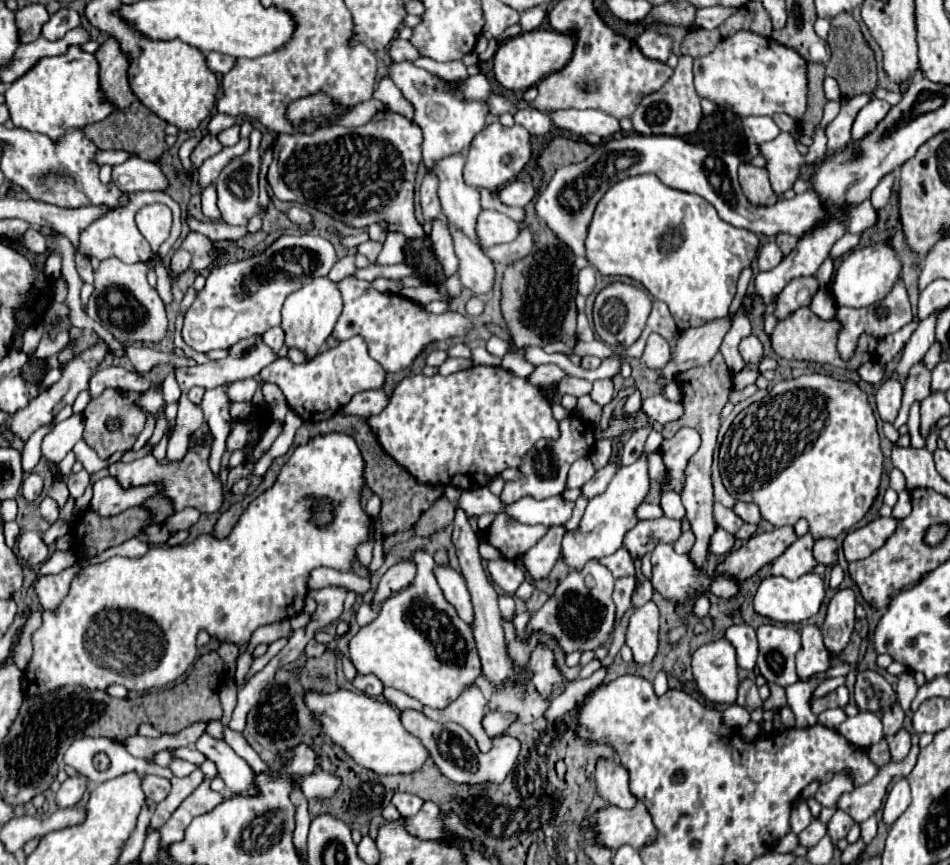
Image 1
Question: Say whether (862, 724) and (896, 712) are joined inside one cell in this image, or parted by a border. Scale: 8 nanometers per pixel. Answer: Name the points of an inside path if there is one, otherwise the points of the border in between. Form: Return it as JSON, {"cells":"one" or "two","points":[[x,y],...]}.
{"cells":"two","points":[[880,714],[885,739]]}

